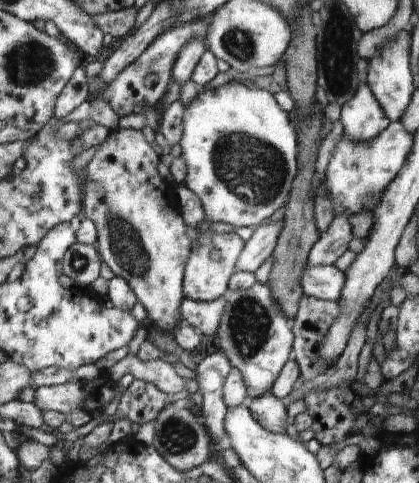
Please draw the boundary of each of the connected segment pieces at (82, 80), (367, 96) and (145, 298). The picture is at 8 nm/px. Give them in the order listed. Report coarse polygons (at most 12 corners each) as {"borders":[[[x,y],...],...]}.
{"borders":[[[85,63],[58,96],[61,120],[90,98]],[[362,83],[342,106],[344,136],[376,140],[391,122]],[[144,132],[83,169],[101,261],[160,332],[180,320],[190,238]]]}

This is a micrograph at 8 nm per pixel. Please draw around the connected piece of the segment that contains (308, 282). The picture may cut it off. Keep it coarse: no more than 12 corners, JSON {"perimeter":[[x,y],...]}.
{"perimeter":[[334,265],[307,266],[302,290],[340,302],[346,274]]}

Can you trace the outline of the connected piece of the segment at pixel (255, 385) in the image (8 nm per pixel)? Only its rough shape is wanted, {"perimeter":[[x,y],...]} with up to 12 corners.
{"perimeter":[[270,286],[228,291],[217,334],[262,397],[292,357],[292,321]]}

